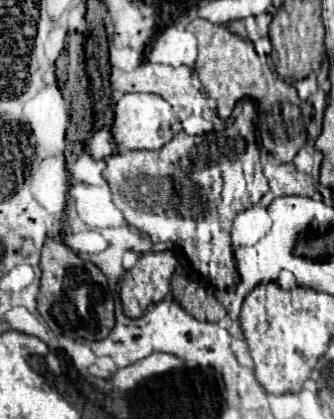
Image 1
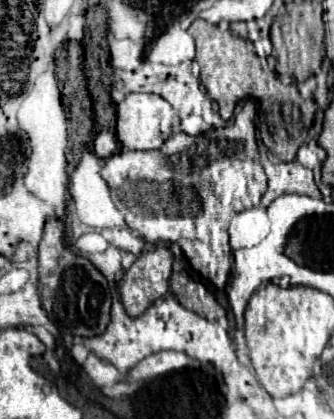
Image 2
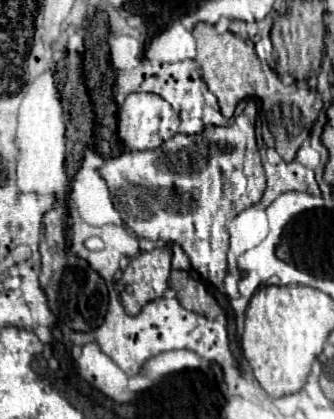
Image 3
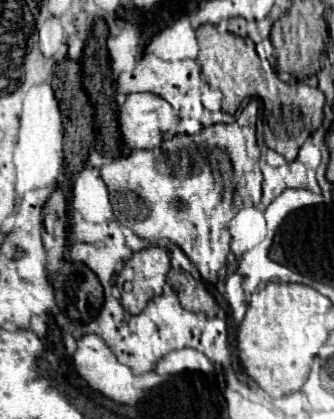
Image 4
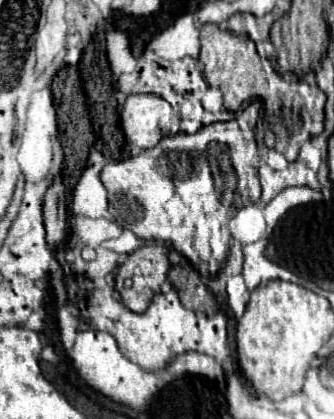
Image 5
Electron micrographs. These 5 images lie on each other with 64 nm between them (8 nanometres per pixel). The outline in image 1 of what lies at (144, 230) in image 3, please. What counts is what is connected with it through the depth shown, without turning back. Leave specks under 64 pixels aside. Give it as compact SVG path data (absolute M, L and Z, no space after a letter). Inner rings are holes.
M226 126L224 130L206 132L200 136L190 136L186 132L176 134L162 150L136 150L136 152L118 152L106 160L106 168L102 176L110 184L112 200L116 208L122 210L126 222L150 236L156 242L174 242L180 246L192 266L218 290L226 290L238 282L238 272L234 264L234 254L230 246L230 226L234 216L240 210L248 208L248 192L246 192L246 176L244 170L256 170L258 156L248 152L252 144L248 144L236 126Z

